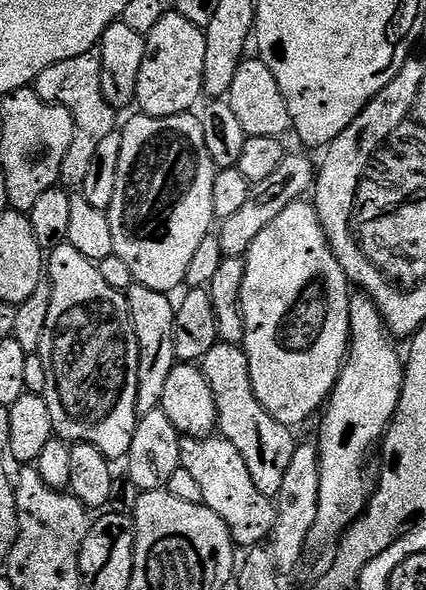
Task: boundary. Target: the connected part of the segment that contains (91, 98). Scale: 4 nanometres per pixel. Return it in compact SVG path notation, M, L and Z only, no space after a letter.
M95 48L81 56L74 56L70 60L50 65L34 83L34 89L42 100L65 107L74 120L72 144L65 153L59 178L59 185L65 189L81 189L84 176L88 176L88 168L92 165L92 157L96 156L97 147L118 126L117 113L104 100L103 86L100 84L101 71L102 54L99 49Z

